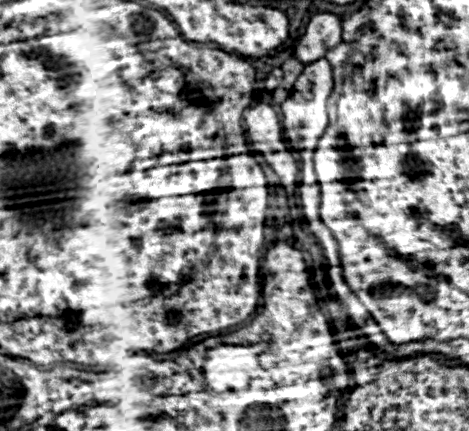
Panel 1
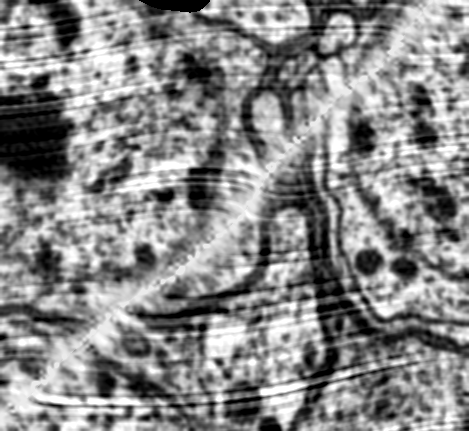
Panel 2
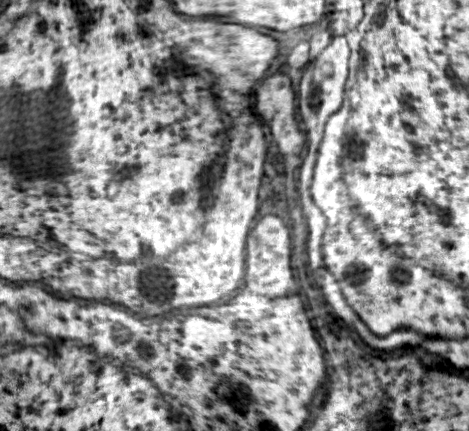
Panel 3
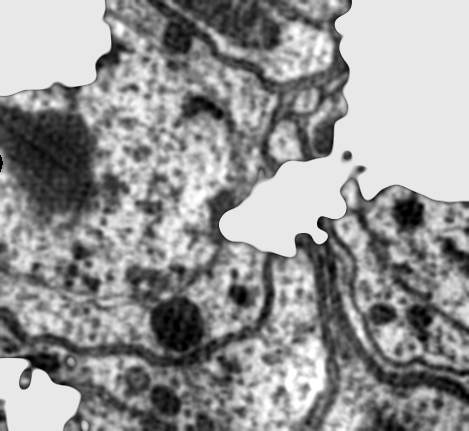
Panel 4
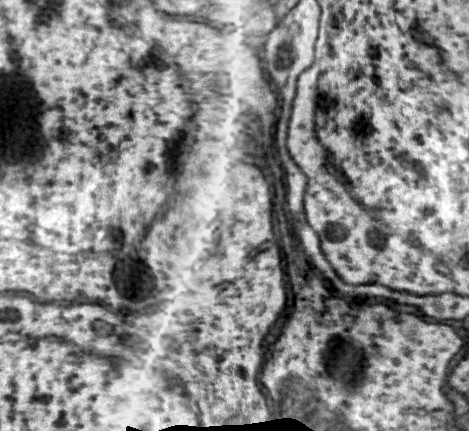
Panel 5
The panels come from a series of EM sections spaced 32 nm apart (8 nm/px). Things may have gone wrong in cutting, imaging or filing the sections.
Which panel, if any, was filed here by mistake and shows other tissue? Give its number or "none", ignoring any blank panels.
none

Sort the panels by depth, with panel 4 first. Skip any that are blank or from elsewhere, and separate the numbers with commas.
4, 5, 3, 2, 1

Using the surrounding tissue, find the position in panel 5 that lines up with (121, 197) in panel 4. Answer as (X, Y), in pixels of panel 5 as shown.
(73, 145)

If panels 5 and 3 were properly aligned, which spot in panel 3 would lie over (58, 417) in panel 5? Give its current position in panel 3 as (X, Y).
(79, 429)

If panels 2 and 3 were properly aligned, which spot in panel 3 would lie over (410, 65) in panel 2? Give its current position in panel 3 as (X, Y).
(397, 66)

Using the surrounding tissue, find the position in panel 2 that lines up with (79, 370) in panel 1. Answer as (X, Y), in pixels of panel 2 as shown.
(32, 317)

